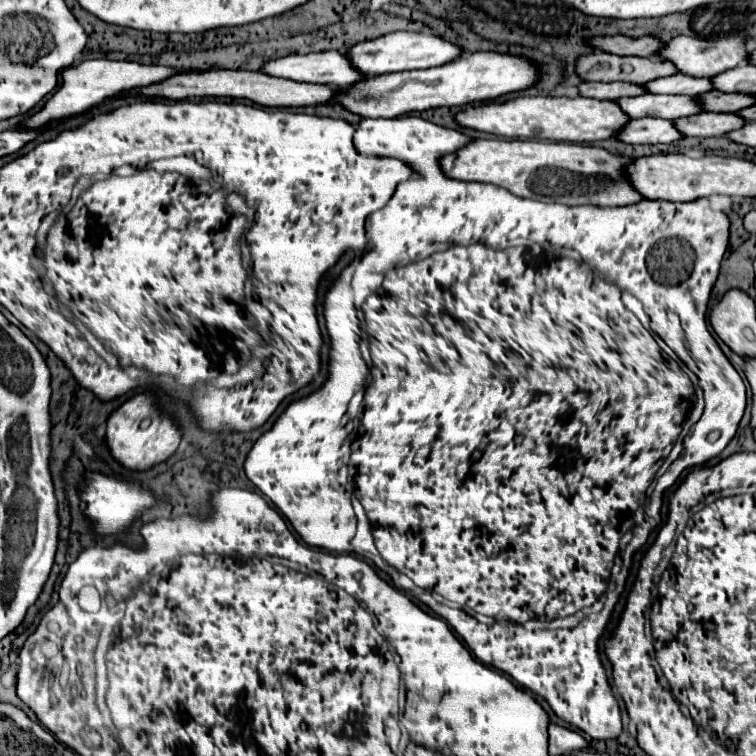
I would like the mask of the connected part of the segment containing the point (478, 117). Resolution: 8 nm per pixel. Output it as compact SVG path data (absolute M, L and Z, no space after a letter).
M521 96L505 104L483 104L479 108L467 108L457 114L457 122L481 132L491 132L507 138L533 138L533 140L557 140L557 142L595 142L615 138L631 118L621 112L613 100L595 98L553 98L553 96Z

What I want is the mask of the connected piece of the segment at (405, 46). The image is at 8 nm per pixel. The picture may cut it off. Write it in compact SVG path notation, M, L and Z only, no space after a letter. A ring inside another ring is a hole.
M393 32L385 34L375 40L367 40L355 44L349 52L353 66L365 72L365 76L377 74L391 74L391 72L405 72L405 70L425 70L433 66L443 66L451 60L457 60L463 54L463 48L437 36L431 32Z

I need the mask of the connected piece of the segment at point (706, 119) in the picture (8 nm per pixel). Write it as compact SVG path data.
M701 112L701 116L687 116L675 120L677 128L685 136L725 136L731 130L739 130L747 124L745 118L731 112Z

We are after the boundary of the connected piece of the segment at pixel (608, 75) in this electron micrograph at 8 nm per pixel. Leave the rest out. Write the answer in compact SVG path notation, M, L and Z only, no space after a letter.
M591 52L577 60L577 74L583 80L595 82L633 82L647 84L651 80L673 76L679 70L669 60L659 58L637 58L637 56L615 56L609 52Z

